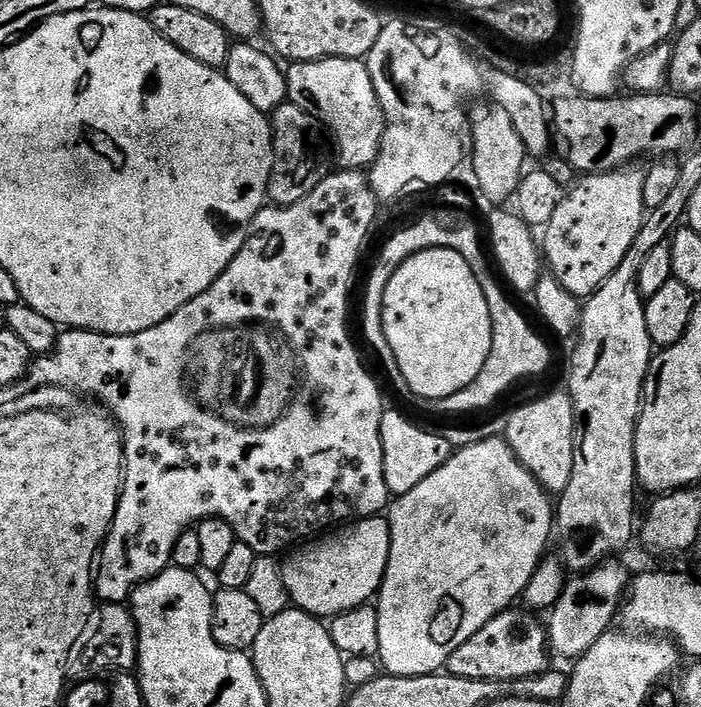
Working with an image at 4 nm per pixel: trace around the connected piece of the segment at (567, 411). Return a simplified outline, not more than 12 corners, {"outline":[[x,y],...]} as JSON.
{"outline":[[567,391],[512,412],[506,439],[549,494],[574,474]]}

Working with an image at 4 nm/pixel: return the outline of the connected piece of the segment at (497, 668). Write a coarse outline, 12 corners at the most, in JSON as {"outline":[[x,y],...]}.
{"outline":[[527,610],[500,612],[448,659],[458,678],[517,680],[549,667]]}

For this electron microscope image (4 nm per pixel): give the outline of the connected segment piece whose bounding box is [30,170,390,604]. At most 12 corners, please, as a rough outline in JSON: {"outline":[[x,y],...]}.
{"outline":[[329,171],[198,298],[64,330],[124,483],[103,603],[218,516],[257,556],[389,507],[348,337],[378,201]]}

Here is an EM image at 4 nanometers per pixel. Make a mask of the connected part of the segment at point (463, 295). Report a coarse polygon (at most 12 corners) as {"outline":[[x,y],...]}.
{"outline":[[417,250],[380,311],[413,397],[486,366],[490,306],[470,262]]}

